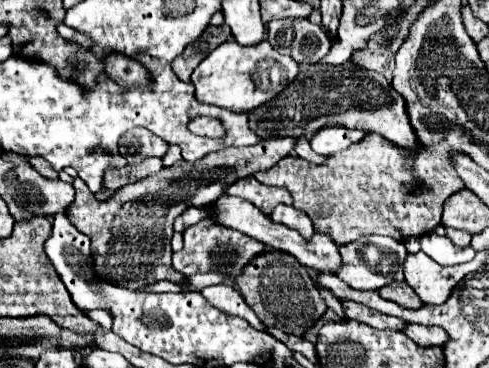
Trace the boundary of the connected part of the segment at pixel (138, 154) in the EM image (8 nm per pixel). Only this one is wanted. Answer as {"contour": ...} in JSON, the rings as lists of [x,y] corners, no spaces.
{"contour":[[[133,128],[119,140],[119,152],[125,156],[127,164],[139,164],[153,156],[163,158],[167,152],[167,142],[147,132],[145,128]]]}

